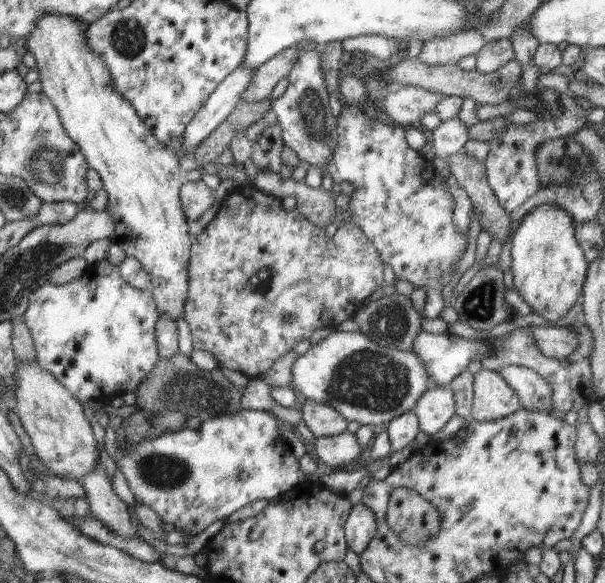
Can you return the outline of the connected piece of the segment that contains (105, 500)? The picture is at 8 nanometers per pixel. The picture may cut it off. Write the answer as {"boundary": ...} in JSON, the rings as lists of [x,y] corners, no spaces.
{"boundary":[[[101,466],[78,480],[86,492],[86,501],[94,517],[125,540],[143,540],[132,526],[127,505],[113,491],[112,482]]]}

